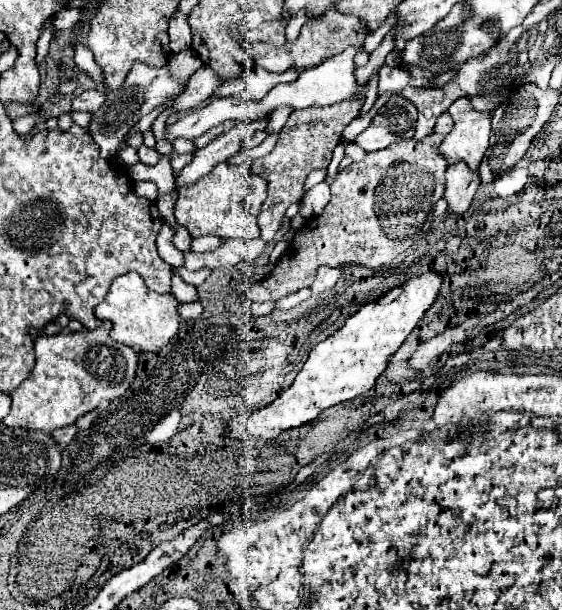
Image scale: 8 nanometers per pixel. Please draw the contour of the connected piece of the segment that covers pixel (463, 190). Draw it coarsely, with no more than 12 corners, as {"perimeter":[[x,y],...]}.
{"perimeter":[[466,165],[446,169],[448,211],[464,215],[480,185]]}

